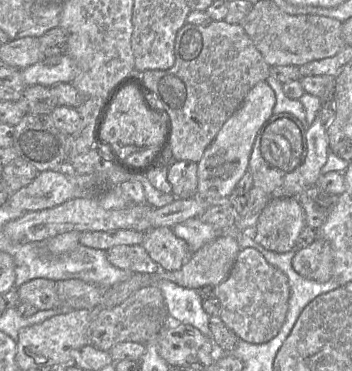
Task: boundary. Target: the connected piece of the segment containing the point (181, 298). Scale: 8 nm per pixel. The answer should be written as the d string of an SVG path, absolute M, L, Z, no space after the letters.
M164 279L154 284L163 294L172 322L191 325L211 339L209 315L203 310L202 298L195 289L185 288Z

